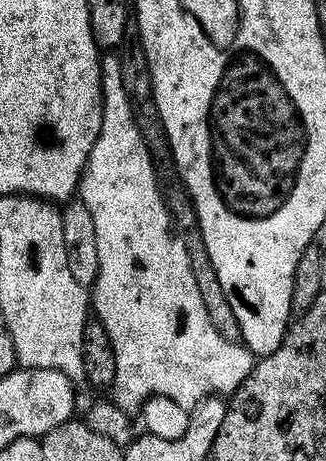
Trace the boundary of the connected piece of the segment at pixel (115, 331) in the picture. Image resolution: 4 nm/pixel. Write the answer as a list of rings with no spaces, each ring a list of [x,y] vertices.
[[[108,51],[101,56],[100,78],[104,96],[102,131],[98,131],[98,139],[80,177],[78,197],[90,211],[94,235],[98,235],[95,316],[106,327],[114,347],[115,377],[110,397],[130,415],[139,412],[144,402],[155,395],[168,397],[190,411],[207,397],[234,393],[252,370],[256,358],[241,342],[228,341],[218,334],[198,295],[183,236],[168,237],[174,218],[168,212],[162,189],[160,193],[156,165],[152,162],[153,150],[136,125],[126,87],[122,87],[122,67],[115,52]]]

